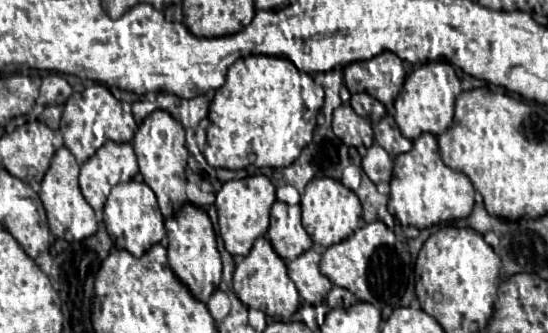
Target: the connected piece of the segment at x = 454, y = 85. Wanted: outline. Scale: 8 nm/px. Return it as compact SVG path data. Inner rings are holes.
M431 61L416 68L403 85L395 101L395 123L407 139L417 139L421 133L441 135L453 123L455 99L461 93L461 81L457 79L453 67L445 61Z

